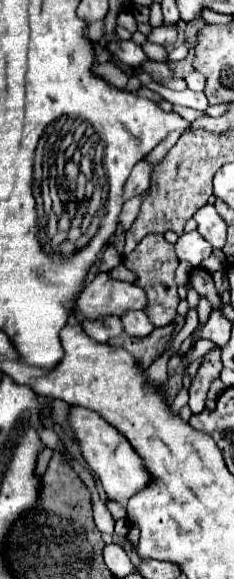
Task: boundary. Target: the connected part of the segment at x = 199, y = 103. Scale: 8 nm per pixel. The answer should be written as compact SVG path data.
M146 72L140 73L139 79L142 85L159 93L165 100L172 104L178 104L199 111L205 111L209 107L208 100L202 92L194 92L190 89L183 91L170 90L153 81L151 76Z

